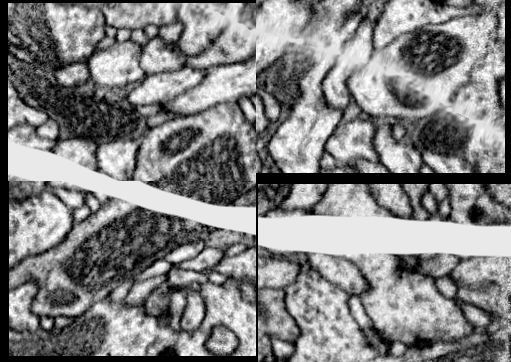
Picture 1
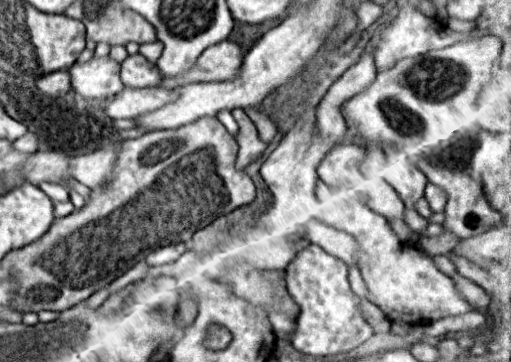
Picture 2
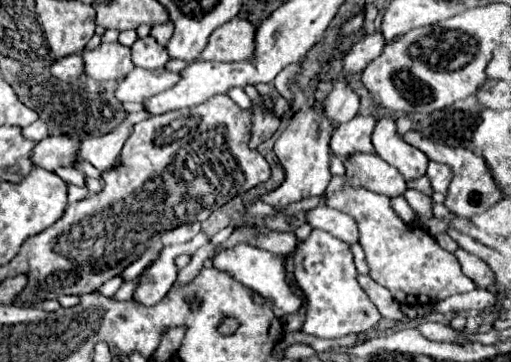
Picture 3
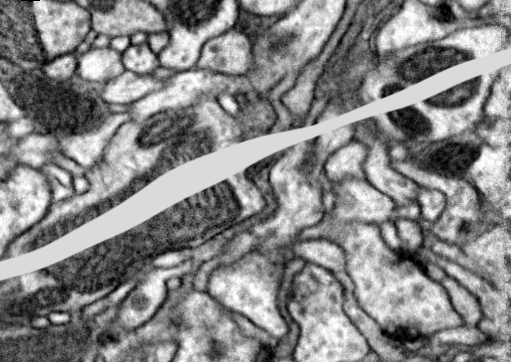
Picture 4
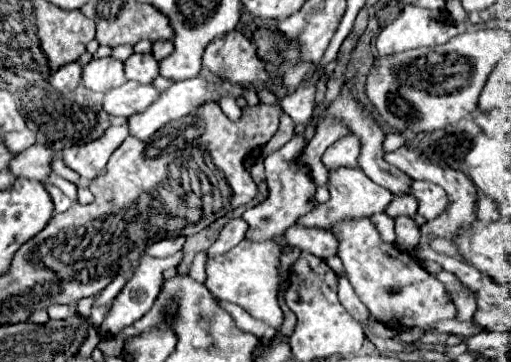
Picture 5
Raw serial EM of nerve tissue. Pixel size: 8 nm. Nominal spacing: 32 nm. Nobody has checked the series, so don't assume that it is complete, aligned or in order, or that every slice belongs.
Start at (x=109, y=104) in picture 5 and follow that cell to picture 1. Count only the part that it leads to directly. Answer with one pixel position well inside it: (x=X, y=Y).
(x=154, y=89)

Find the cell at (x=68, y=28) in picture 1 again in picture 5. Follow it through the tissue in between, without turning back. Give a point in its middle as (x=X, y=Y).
(x=15, y=25)

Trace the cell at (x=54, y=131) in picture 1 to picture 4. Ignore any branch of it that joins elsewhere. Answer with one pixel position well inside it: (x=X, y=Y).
(x=16, y=129)

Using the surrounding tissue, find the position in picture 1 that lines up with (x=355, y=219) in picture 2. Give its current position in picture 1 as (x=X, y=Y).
(x=359, y=209)

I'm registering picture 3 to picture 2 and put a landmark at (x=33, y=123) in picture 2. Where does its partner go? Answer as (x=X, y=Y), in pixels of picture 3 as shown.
(x=45, y=109)

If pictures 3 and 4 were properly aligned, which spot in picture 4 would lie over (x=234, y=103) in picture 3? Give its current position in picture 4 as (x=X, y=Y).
(x=225, y=111)

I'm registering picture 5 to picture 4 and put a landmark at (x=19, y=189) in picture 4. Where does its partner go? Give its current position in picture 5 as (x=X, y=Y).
(x=23, y=200)

